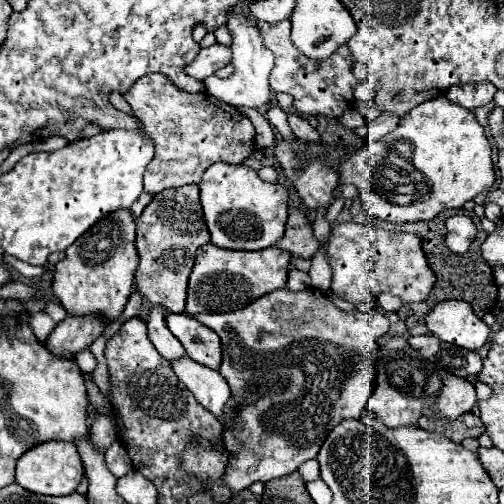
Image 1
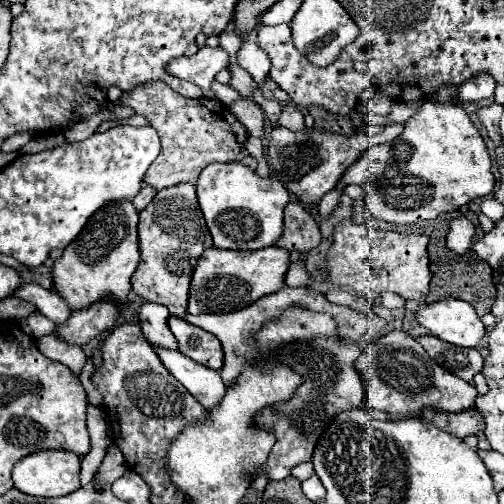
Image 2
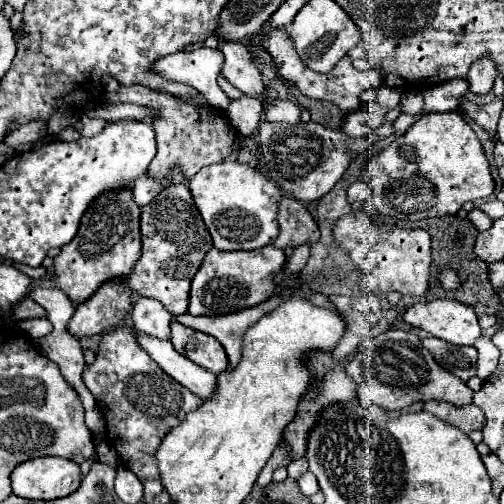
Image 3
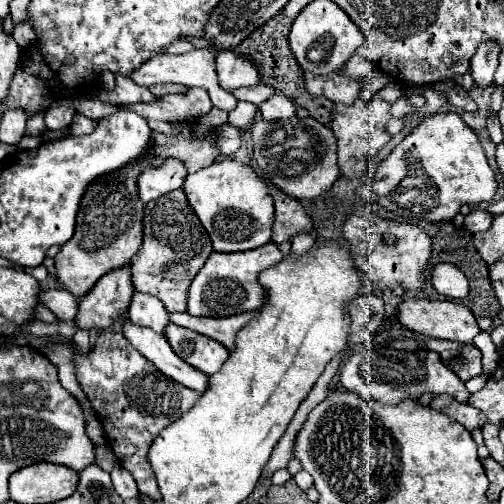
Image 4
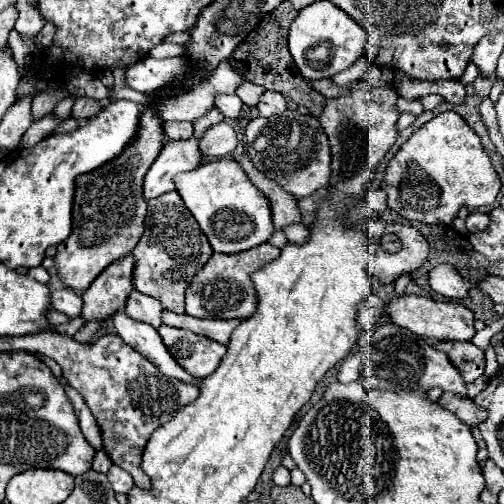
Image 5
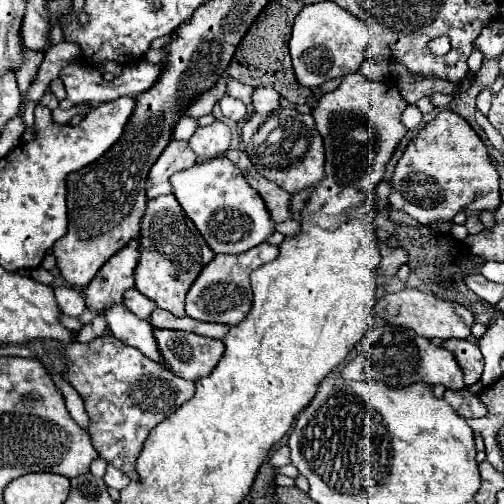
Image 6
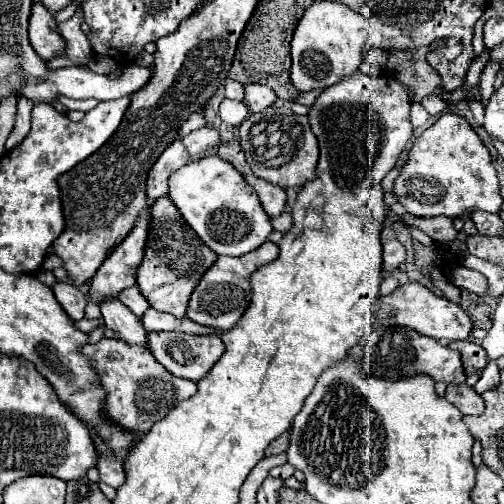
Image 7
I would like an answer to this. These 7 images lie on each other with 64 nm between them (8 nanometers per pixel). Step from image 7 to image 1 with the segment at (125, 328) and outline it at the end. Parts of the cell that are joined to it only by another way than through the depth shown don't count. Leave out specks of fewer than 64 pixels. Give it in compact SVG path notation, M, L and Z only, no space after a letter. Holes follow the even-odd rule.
M190 358L176 360L172 364L176 376L186 384L186 388L194 394L194 398L210 410L218 420L222 420L224 406L230 398L228 392L228 382L220 376L218 370L210 370Z

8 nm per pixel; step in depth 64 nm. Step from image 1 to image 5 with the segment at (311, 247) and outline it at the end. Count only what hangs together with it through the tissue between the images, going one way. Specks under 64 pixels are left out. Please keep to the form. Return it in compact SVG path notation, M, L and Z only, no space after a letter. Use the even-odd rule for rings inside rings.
M248 156L238 158L238 162L248 172L250 180L262 192L266 192L266 196L270 200L270 206L272 206L272 218L274 218L274 228L276 230L282 230L282 228L286 228L290 224L300 224L302 222L302 214L300 214L298 202L296 202L296 198L292 194L284 192L274 180L266 178L262 172L258 172Z

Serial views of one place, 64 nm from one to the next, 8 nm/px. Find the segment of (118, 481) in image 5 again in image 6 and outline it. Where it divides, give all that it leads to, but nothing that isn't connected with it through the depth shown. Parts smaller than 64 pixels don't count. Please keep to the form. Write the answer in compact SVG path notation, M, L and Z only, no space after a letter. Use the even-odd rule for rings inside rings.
M108 466L104 480L106 480L106 484L110 488L116 488L116 490L122 490L122 488L126 488L130 484L130 478L124 472L120 472L118 468L114 468L114 466Z

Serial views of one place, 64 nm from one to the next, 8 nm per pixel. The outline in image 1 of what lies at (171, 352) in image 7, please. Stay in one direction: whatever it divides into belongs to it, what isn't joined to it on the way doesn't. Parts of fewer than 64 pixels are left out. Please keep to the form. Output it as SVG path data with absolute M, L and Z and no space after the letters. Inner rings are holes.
M166 314L166 324L170 332L184 344L188 356L212 370L218 370L222 360L220 338L212 328L206 328L190 314Z

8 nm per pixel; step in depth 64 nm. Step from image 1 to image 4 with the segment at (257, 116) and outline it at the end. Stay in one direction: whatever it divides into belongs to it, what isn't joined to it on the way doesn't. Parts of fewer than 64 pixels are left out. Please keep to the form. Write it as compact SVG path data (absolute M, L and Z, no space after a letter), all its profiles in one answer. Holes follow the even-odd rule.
M238 102L236 108L232 112L228 112L228 124L238 128L238 130L246 130L254 124L258 106L252 102Z

